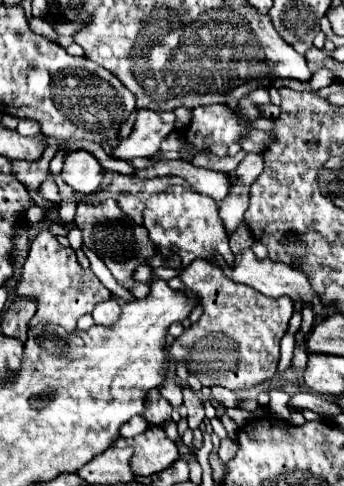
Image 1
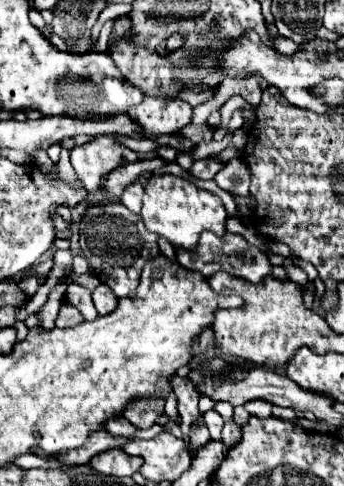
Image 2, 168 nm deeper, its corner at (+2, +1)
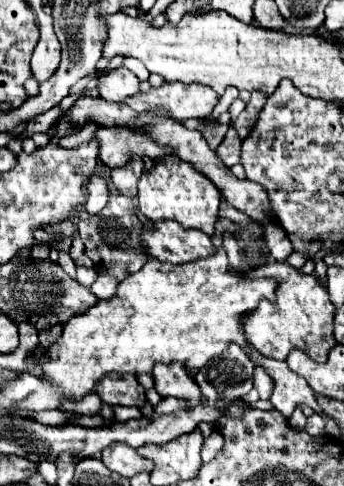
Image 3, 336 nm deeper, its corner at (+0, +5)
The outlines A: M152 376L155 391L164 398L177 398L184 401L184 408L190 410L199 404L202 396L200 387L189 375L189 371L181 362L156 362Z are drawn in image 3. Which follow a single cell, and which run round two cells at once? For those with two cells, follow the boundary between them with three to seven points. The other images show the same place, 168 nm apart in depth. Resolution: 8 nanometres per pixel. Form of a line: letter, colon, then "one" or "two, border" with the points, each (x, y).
A: one

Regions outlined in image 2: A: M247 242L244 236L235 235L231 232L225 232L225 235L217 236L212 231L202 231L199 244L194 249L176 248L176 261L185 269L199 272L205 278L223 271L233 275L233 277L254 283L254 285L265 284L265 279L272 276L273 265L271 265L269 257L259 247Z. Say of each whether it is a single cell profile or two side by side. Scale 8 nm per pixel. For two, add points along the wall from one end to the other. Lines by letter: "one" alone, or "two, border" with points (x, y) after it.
A: one

